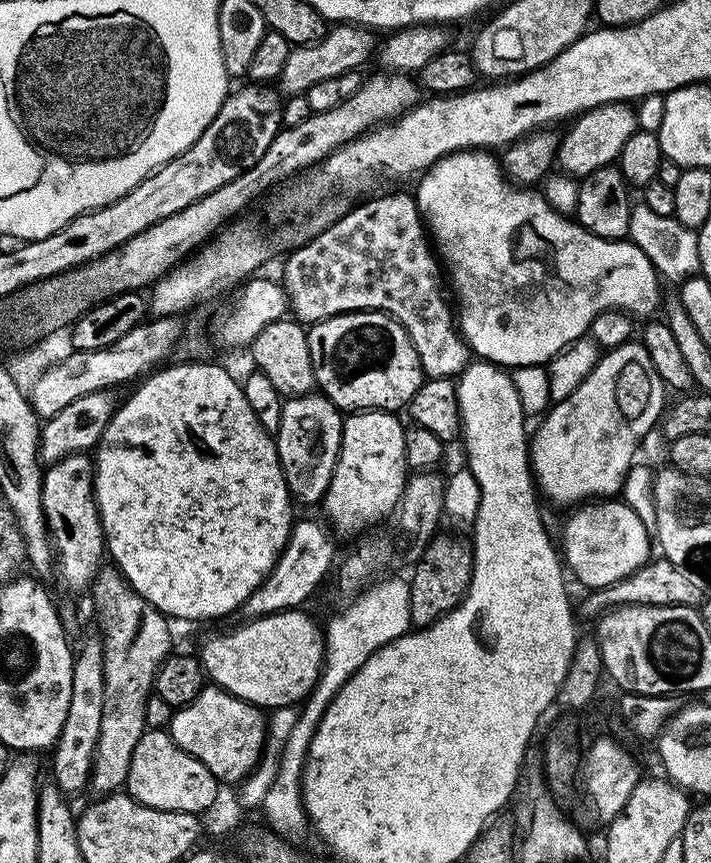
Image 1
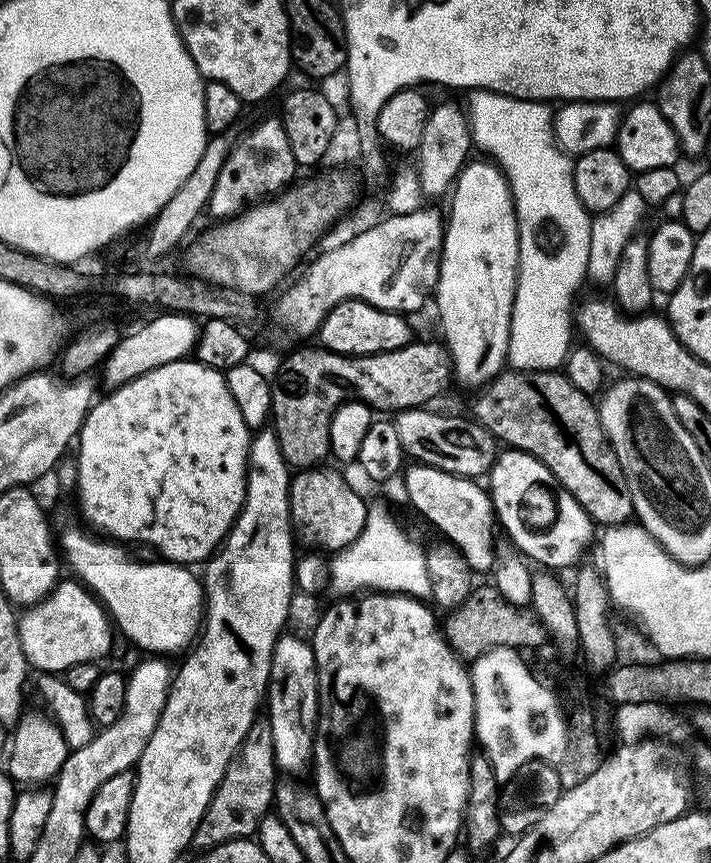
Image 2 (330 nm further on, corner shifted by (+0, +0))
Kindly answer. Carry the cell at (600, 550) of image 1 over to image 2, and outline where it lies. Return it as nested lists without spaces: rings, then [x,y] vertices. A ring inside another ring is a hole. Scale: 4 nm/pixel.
[[[504,450],[499,453],[498,459],[492,465],[491,471],[486,476],[487,487],[490,489],[492,507],[495,519],[504,527],[504,532],[529,556],[529,561],[537,560],[540,566],[548,570],[568,568],[588,548],[592,540],[594,521],[586,514],[586,510],[568,492],[557,491],[556,500],[552,497],[554,481],[550,470],[538,458],[528,452]]]

